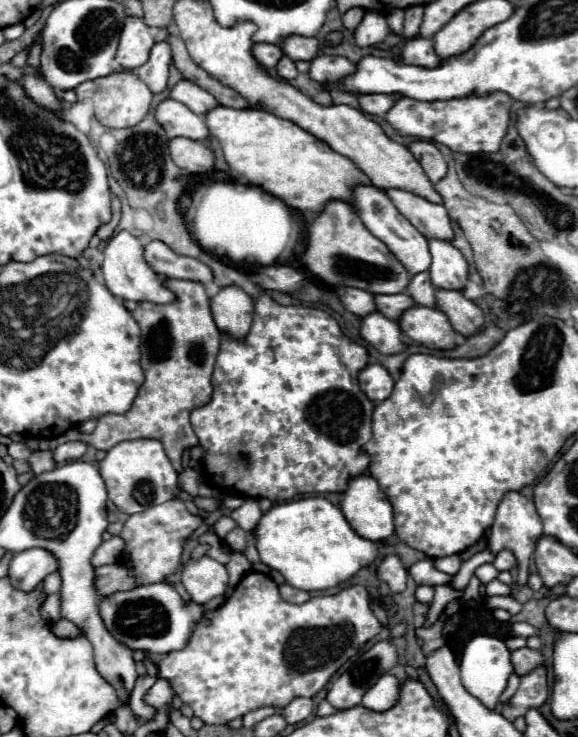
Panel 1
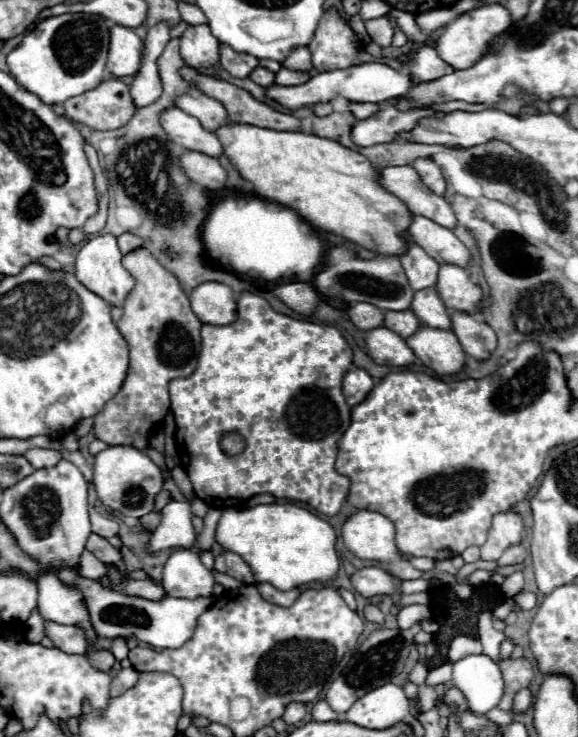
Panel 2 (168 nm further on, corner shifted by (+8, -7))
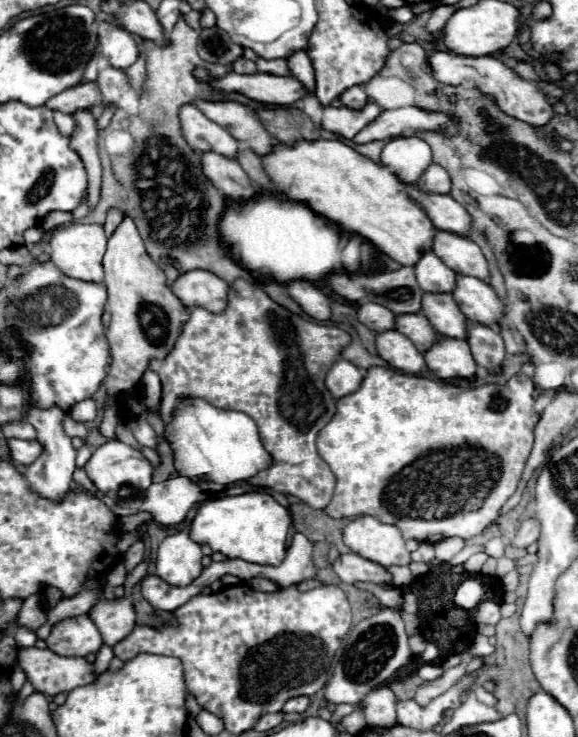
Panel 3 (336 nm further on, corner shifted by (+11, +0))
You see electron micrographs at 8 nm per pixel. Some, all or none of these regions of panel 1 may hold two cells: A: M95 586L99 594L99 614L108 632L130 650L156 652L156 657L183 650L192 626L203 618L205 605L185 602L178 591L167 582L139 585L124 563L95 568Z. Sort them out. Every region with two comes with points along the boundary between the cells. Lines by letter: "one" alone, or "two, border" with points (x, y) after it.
A: two, border (138, 586), (132, 589), (114, 591), (100, 598)

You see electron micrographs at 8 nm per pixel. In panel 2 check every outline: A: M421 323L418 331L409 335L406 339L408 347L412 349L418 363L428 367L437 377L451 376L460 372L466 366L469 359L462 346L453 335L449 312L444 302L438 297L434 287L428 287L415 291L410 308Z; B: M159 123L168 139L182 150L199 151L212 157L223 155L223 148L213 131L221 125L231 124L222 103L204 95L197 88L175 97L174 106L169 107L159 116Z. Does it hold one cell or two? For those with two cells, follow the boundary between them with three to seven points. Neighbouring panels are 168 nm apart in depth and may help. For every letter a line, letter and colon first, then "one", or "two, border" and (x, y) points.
A: two, border (421, 324), (436, 328), (450, 330)
B: two, border (174, 106), (181, 108), (193, 116), (205, 128), (212, 131)

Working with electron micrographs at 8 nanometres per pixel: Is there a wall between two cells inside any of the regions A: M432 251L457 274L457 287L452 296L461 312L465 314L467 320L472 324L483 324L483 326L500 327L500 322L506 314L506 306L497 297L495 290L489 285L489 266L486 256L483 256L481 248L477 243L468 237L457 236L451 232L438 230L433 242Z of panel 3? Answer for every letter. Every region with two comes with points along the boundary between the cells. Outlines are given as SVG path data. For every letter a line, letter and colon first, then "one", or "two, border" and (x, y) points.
A: two, border (457, 275), (471, 275), (487, 281)

